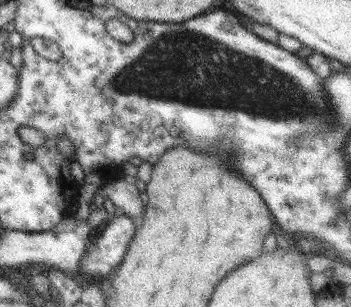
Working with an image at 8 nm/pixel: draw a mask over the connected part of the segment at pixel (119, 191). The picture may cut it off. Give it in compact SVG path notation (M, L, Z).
M119 178L108 182L102 188L102 193L110 199L110 202L117 210L117 214L121 213L134 221L140 214L143 214L145 208L134 185L135 180L136 178Z

